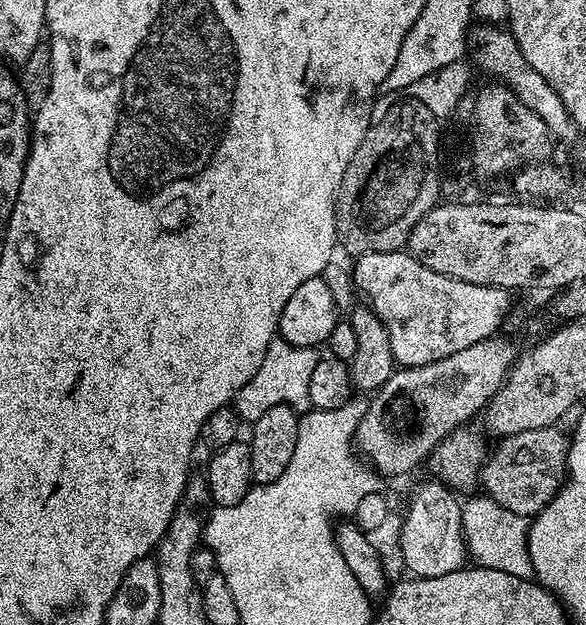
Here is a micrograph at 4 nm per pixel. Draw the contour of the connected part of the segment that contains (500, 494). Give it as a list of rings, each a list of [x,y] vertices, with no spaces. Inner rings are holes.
[[[560,426],[543,429],[527,429],[527,433],[515,433],[504,436],[497,448],[488,452],[485,464],[481,467],[479,487],[484,494],[493,499],[503,509],[511,509],[511,513],[526,517],[535,517],[561,490],[563,472],[566,470],[565,458],[569,455],[570,436],[561,432]]]

